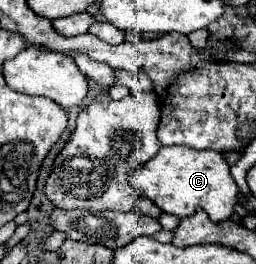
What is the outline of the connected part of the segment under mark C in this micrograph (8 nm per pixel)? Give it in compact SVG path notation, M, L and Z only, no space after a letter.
M184 145L160 147L156 157L146 161L130 177L130 183L136 189L140 189L142 195L152 199L164 213L176 215L180 219L190 217L196 209L204 209L212 221L226 221L226 219L230 219L234 215L234 207L238 205L238 195L240 195L240 189L238 189L238 185L236 185L236 181L232 179L232 173L230 173L230 165L226 163L222 153L212 153L210 149L208 151L196 151L196 149L188 149Z

